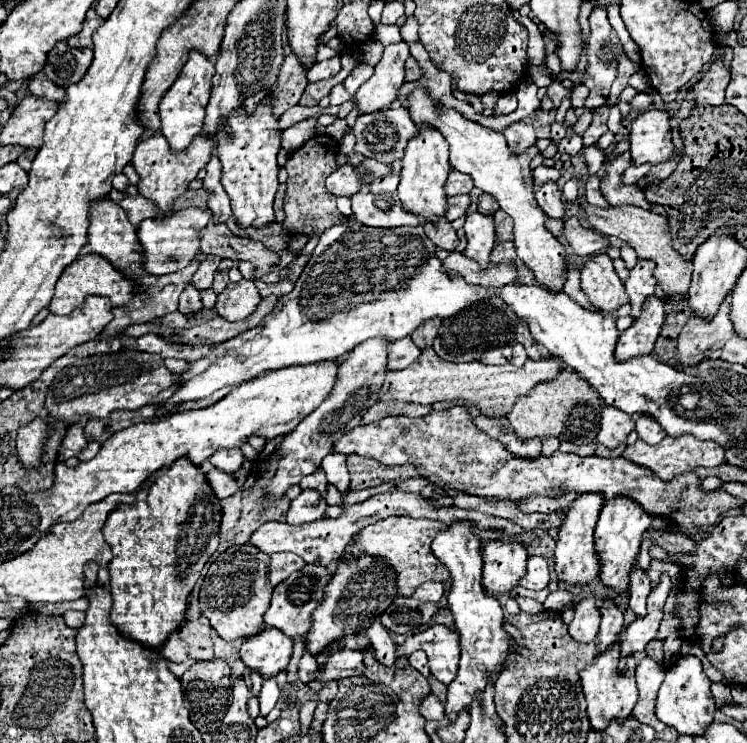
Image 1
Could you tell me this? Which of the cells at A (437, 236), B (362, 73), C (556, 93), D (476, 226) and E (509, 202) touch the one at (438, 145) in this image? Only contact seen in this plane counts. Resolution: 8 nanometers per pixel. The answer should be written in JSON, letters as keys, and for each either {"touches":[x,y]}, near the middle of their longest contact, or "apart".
{"A":{"touches":[436,220]},"B":"apart","C":"apart","D":"apart","E":{"touches":[443,136]}}

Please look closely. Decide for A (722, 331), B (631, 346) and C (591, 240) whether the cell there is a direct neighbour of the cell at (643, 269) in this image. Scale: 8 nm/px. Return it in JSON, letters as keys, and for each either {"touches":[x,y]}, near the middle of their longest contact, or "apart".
{"A":"apart","B":{"touches":[642,306]},"C":"apart"}

